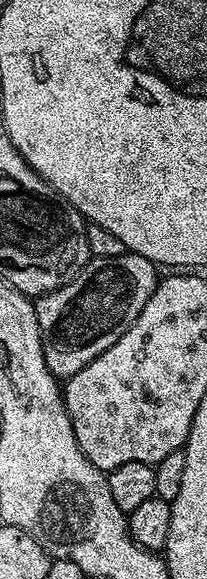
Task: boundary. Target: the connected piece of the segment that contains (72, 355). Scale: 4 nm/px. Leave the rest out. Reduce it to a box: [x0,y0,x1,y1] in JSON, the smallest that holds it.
[35,253,158,381]

